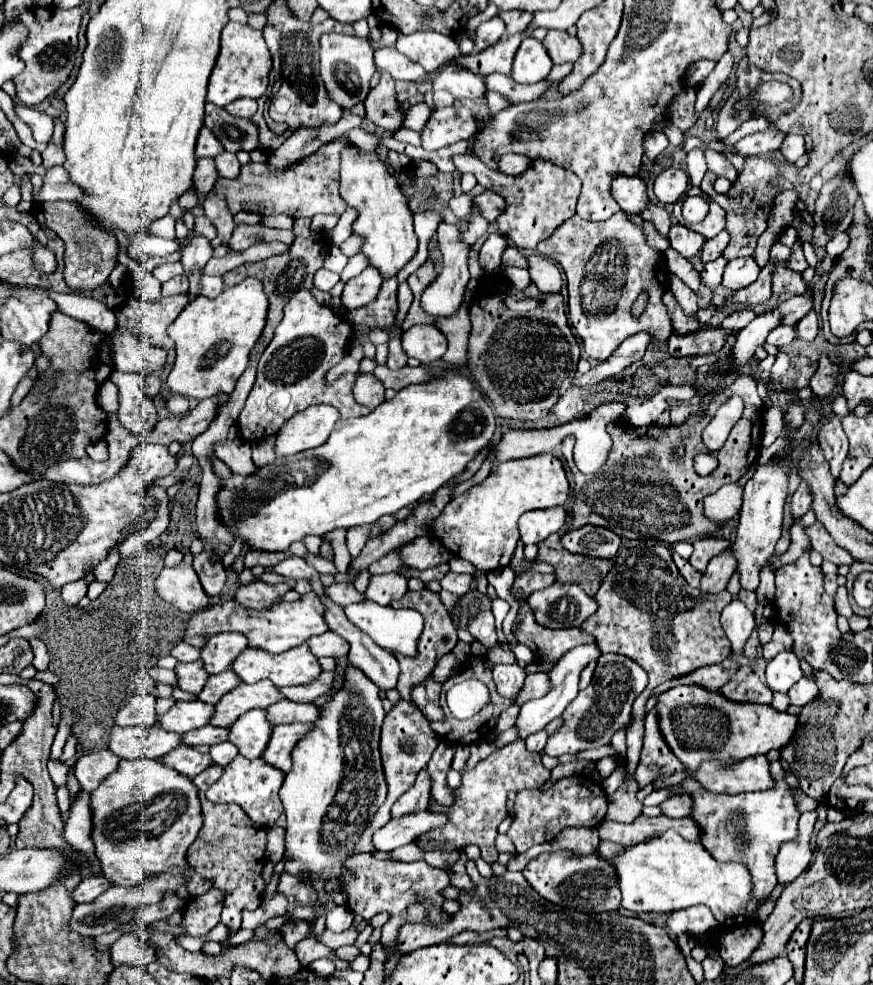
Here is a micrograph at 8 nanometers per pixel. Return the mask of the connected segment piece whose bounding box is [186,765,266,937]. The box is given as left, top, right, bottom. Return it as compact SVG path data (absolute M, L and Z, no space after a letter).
M212 765L204 773L196 775L192 781L198 787L200 801L202 801L202 817L204 825L196 837L196 841L188 849L188 863L198 869L206 879L212 881L216 889L222 889L226 893L224 909L222 909L222 925L228 927L230 935L236 935L242 925L242 911L254 911L264 893L264 879L262 879L262 867L264 867L264 849L266 849L266 827L256 827L252 819L240 809L240 805L226 803L216 805L206 799L206 789L216 783L224 775L224 767Z

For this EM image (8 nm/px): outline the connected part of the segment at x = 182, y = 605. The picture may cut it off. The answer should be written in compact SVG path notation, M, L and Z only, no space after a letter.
M186 553L178 567L164 567L156 579L156 589L164 601L184 613L198 613L210 605L210 597L202 589L202 583L192 567L192 553Z

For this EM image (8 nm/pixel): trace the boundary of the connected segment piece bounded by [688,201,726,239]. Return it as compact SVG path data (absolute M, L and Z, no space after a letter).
M708 201L710 203L710 213L706 215L706 219L702 223L696 223L696 225L688 225L690 229L694 229L696 233L704 235L706 239L712 239L716 237L722 229L724 229L724 223L726 223L726 213L720 205L716 205L714 201Z

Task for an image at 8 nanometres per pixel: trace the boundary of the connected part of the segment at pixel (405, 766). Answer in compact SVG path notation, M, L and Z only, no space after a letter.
M398 699L392 705L392 711L388 711L386 717L384 717L382 741L380 741L384 775L386 775L386 781L388 781L388 797L386 797L384 805L378 808L372 821L368 823L368 829L366 829L364 835L372 835L376 829L384 827L390 821L390 809L392 809L394 801L414 785L418 773L426 767L426 763L432 757L436 747L438 747L438 737L430 729L430 723L424 717L424 713L420 713L420 709L416 709L416 705L412 701Z

